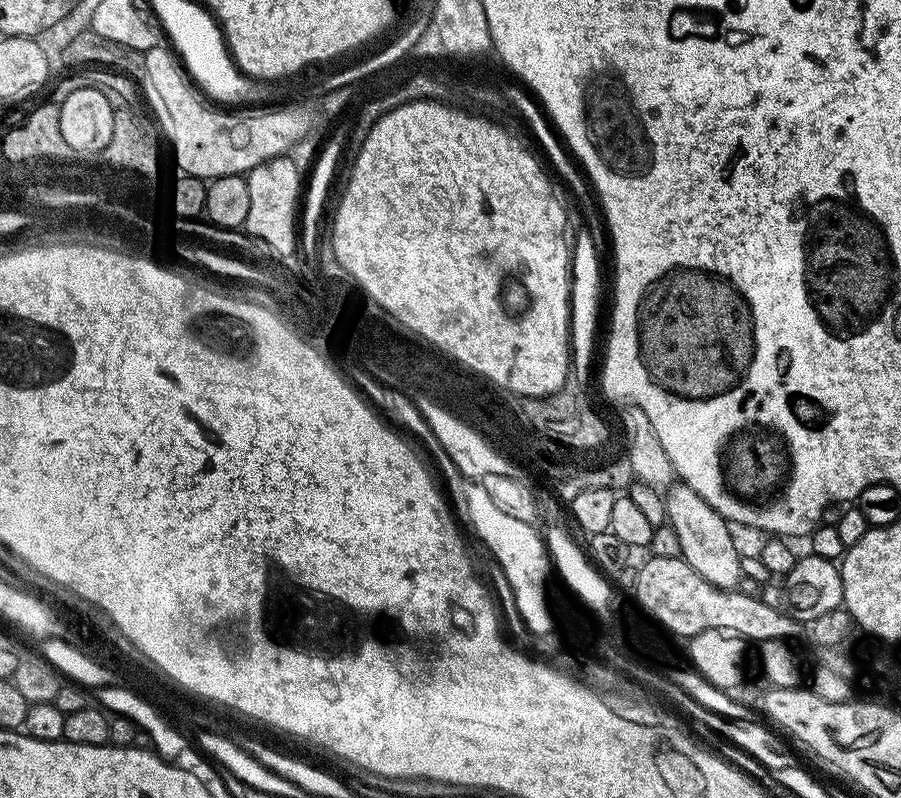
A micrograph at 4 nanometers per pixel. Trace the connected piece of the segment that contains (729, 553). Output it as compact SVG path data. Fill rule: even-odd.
M673 482L663 493L667 523L678 534L680 556L695 572L702 574L706 582L719 588L735 589L740 581L740 559L738 551L730 542L727 520L720 517L690 486L682 482Z

